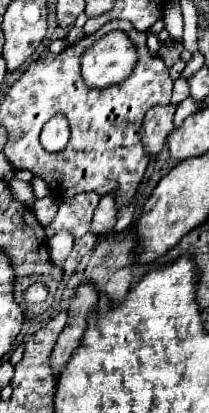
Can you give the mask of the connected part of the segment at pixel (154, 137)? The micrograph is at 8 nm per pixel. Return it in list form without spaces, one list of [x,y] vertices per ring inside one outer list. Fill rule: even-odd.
[[[172,104],[154,106],[146,112],[142,122],[142,144],[150,158],[156,158],[162,152],[168,134],[174,130],[174,124],[172,124],[174,112],[176,112],[176,106]]]

